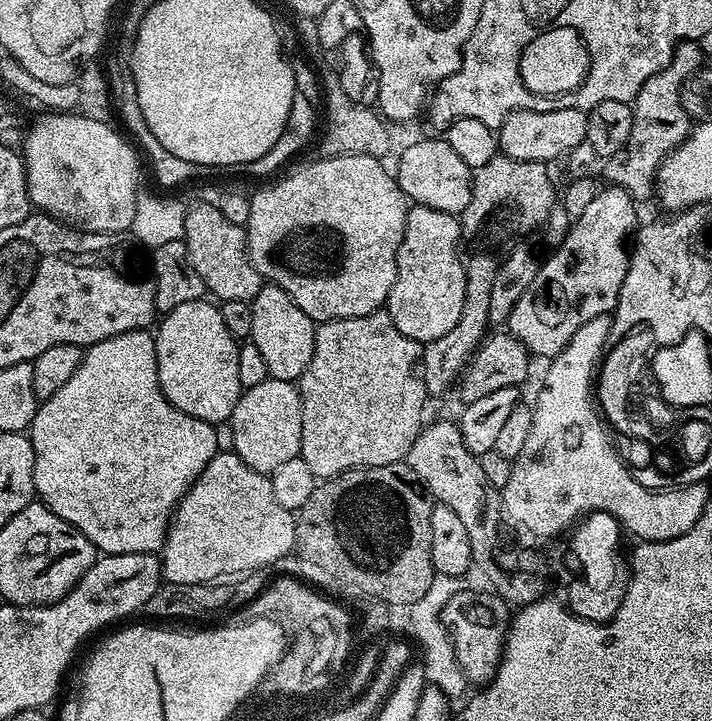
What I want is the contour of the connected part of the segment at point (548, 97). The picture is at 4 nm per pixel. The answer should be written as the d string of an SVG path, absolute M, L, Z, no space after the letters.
M556 30L528 48L524 60L518 60L516 74L520 86L528 92L532 100L540 102L540 106L546 106L546 110L550 110L550 104L556 104L556 110L566 110L570 98L574 98L578 90L584 88L586 56L574 32Z

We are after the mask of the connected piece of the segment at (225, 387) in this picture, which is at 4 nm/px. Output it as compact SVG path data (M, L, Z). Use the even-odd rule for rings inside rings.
M201 298L194 302L182 302L174 310L163 313L158 327L155 329L156 361L158 362L158 378L166 398L175 408L190 414L199 420L205 420L213 426L231 421L232 411L242 391L238 378L238 350L240 344L226 330L226 322L222 322L222 314L215 303L207 304Z

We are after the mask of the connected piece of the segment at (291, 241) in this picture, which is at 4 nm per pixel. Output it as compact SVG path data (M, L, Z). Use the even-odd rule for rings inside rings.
M324 156L320 160L312 160L301 166L297 172L289 176L281 175L277 184L269 188L260 188L250 196L250 218L246 225L248 254L258 274L269 284L277 284L297 304L307 316L314 321L341 320L342 318L358 318L371 312L381 311L388 303L388 295L394 286L396 277L396 255L404 237L404 227L408 221L410 201L404 195L396 177L391 171L383 168L381 161L374 156Z

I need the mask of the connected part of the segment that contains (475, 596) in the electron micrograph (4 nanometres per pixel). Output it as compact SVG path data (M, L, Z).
M472 590L455 592L443 608L442 615L443 624L452 640L458 666L464 671L467 679L473 685L476 683L476 686L483 686L496 676L504 653L504 637L508 635L510 623L507 602L500 594L488 592L472 592Z

